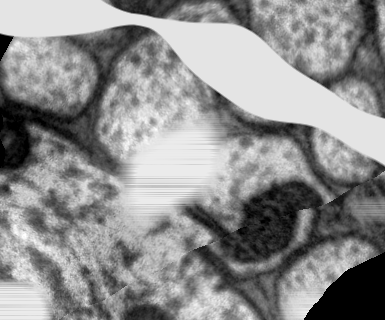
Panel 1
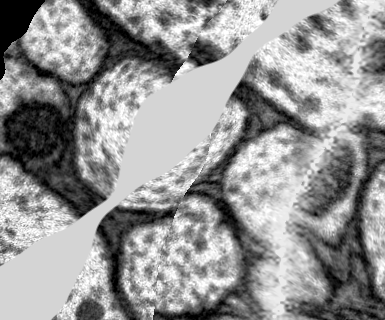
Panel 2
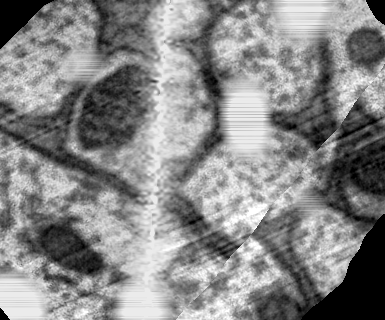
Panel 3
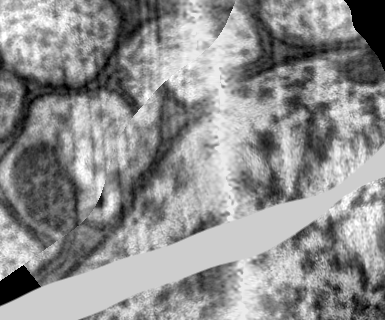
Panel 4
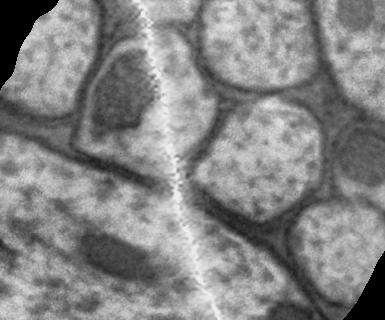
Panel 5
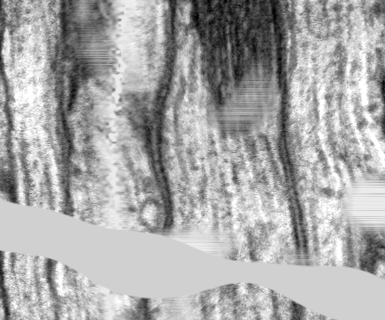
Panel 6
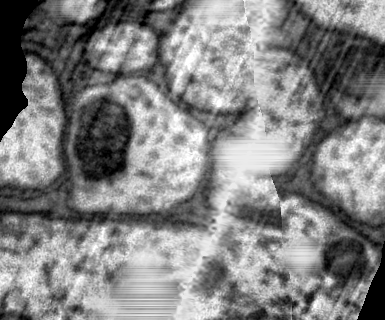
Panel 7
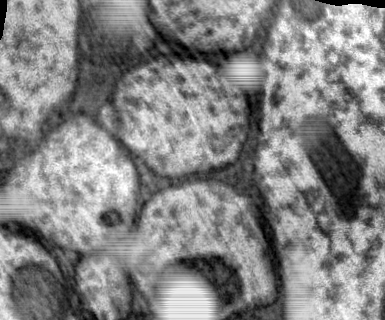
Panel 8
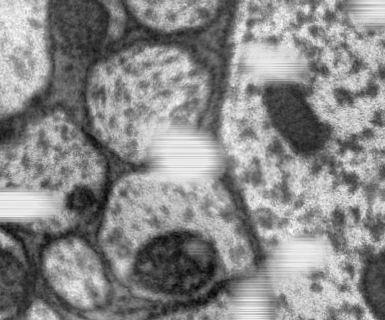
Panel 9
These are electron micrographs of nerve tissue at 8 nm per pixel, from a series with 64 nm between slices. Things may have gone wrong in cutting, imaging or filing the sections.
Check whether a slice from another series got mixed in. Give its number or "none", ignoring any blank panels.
6

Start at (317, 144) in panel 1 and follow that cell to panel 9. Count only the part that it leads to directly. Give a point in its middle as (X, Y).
(73, 269)

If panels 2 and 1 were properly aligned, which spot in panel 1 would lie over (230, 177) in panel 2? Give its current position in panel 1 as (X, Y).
(230, 142)

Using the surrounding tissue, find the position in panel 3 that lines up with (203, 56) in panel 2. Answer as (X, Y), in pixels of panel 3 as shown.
(189, 221)

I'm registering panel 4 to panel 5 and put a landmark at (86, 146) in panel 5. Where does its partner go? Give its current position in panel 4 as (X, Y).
(104, 215)

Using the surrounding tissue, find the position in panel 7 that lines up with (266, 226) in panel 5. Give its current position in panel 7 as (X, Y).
(288, 176)

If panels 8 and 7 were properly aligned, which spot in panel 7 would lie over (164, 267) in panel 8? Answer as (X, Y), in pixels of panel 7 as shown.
(127, 111)

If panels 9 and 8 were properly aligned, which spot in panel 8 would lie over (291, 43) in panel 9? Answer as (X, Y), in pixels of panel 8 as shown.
(321, 70)

